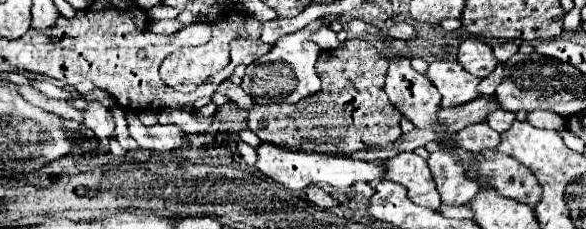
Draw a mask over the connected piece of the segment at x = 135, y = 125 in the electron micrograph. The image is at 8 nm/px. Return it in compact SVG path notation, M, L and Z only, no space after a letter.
M134 113L126 115L128 121L128 131L130 137L142 147L142 149L150 149L150 151L174 151L178 147L182 147L184 143L184 131L176 125L152 125L152 127L144 127L138 117Z

